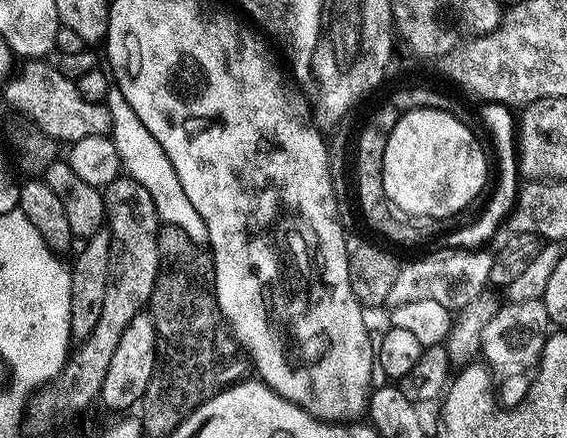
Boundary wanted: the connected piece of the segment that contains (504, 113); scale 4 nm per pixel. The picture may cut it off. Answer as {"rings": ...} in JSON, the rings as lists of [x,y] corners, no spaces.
{"rings":[[[483,102],[479,114],[486,130],[489,132],[495,152],[497,154],[497,184],[488,200],[483,212],[469,225],[453,231],[445,240],[444,245],[448,249],[476,249],[487,244],[487,240],[496,232],[497,228],[504,223],[507,215],[515,204],[518,194],[518,147],[517,147],[517,120],[510,107],[501,105],[500,102]]]}

